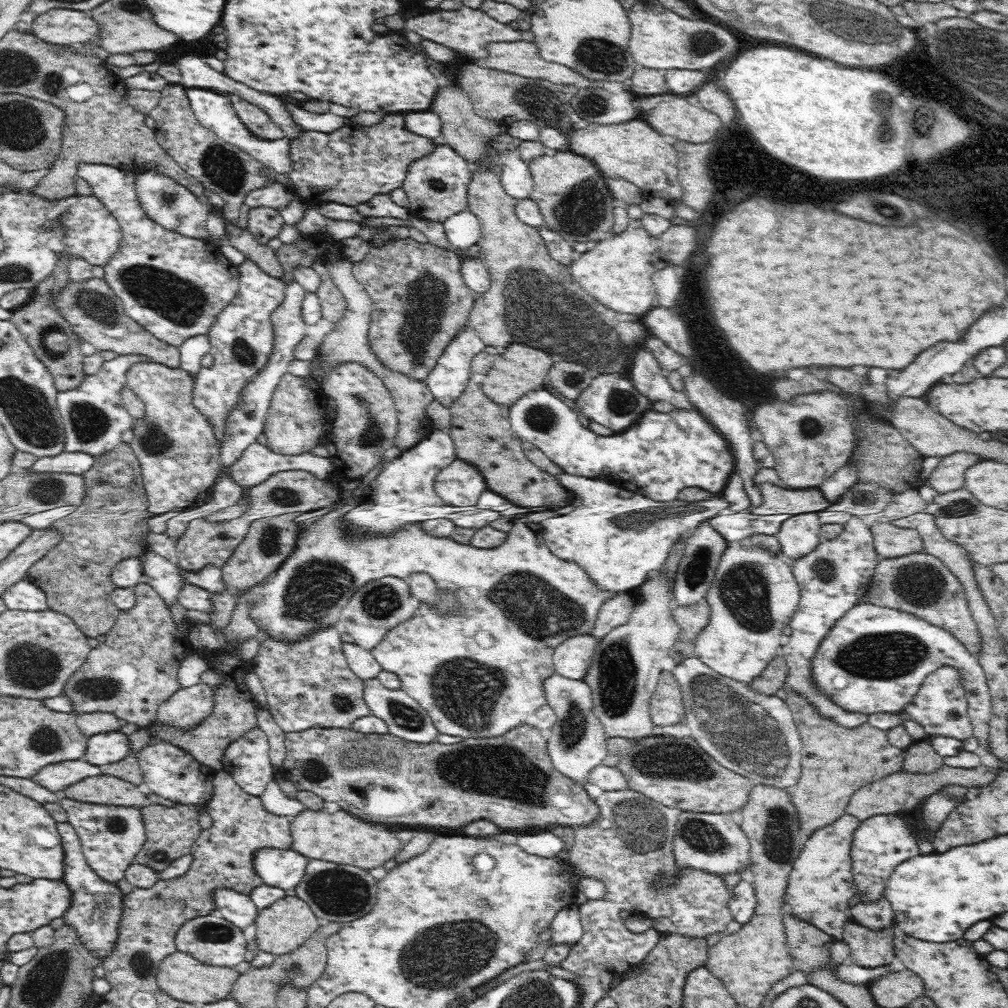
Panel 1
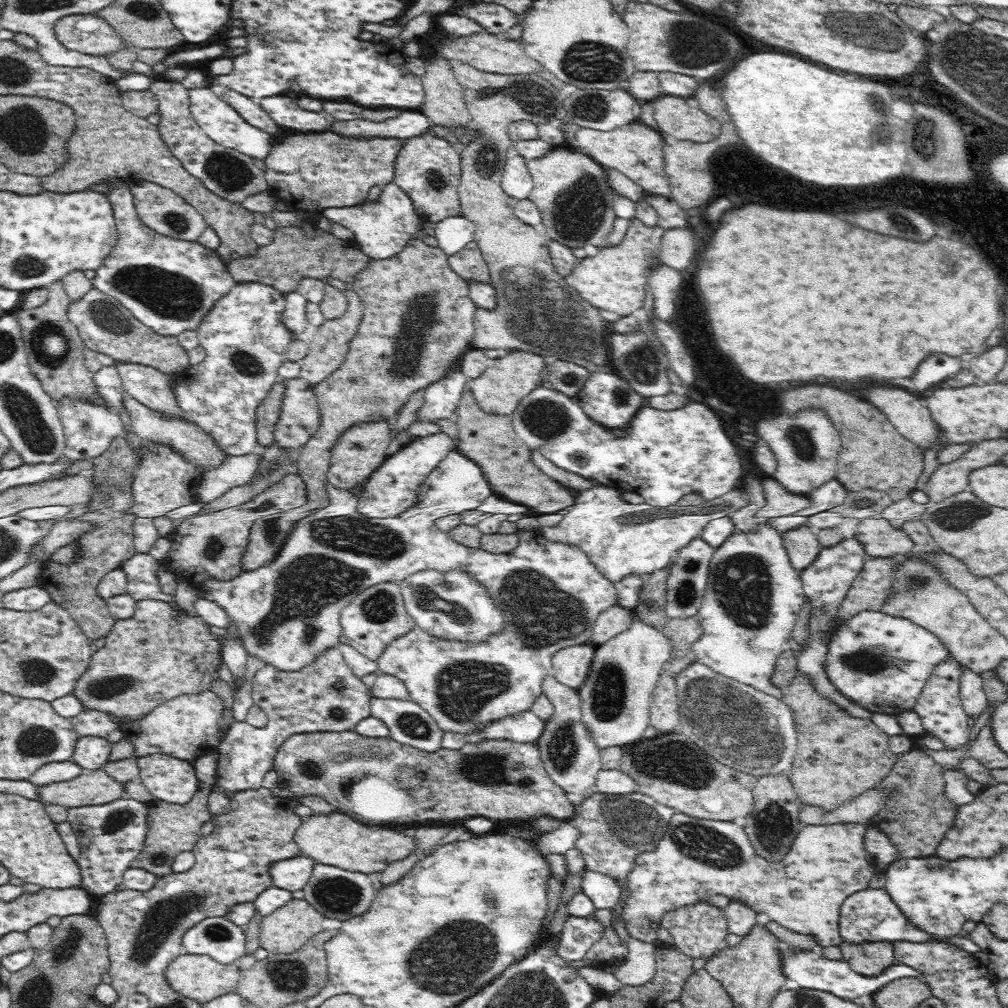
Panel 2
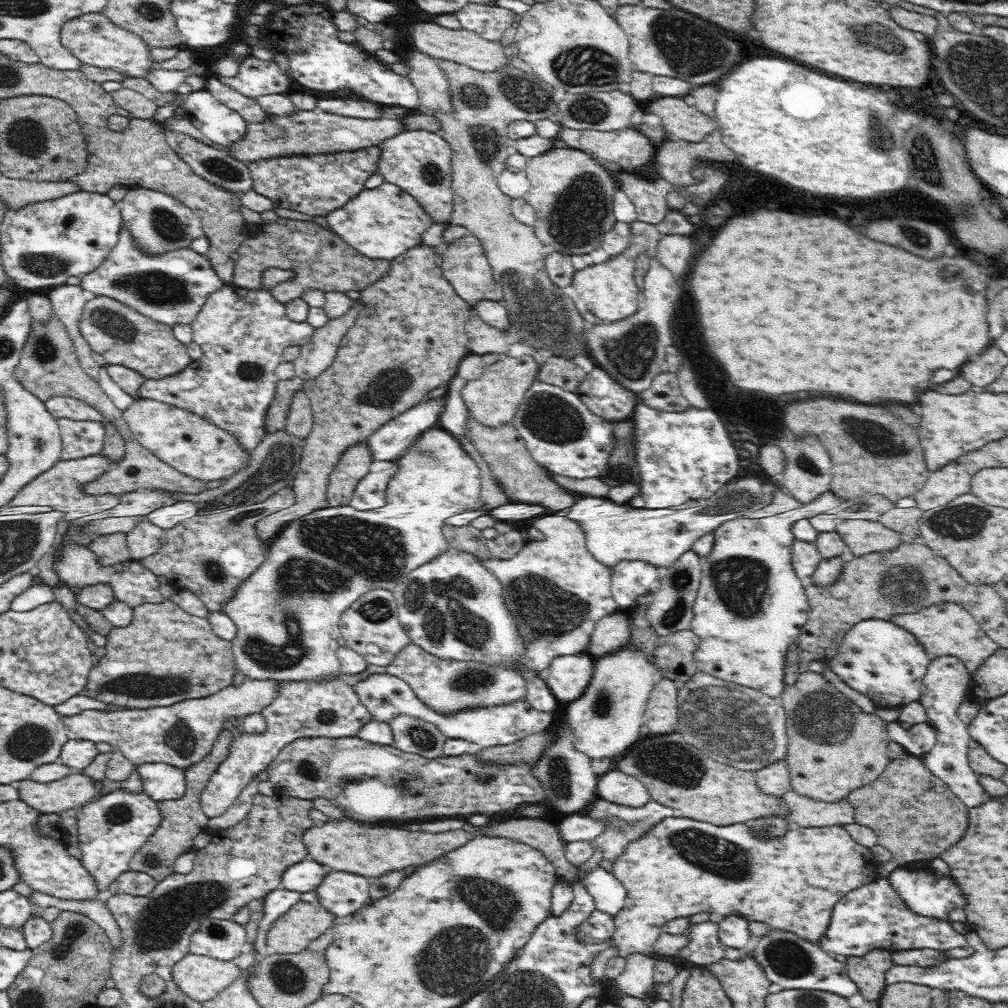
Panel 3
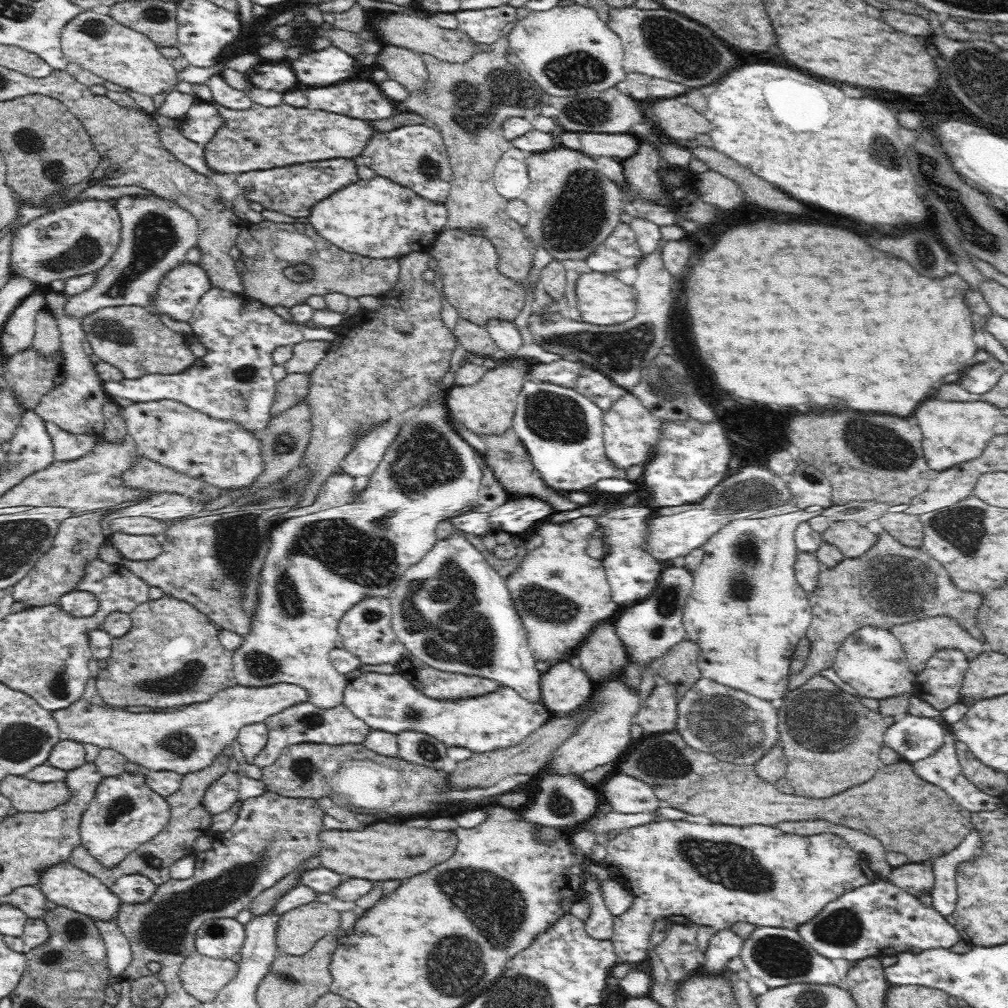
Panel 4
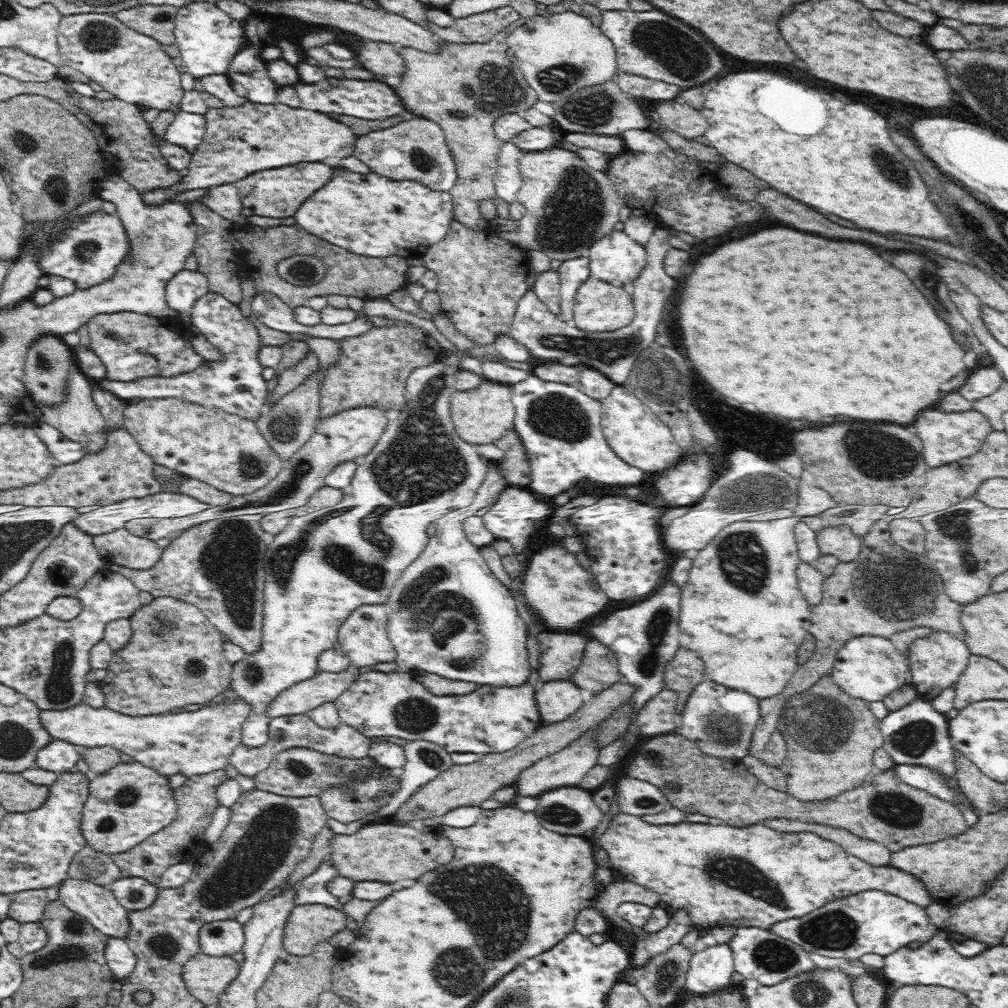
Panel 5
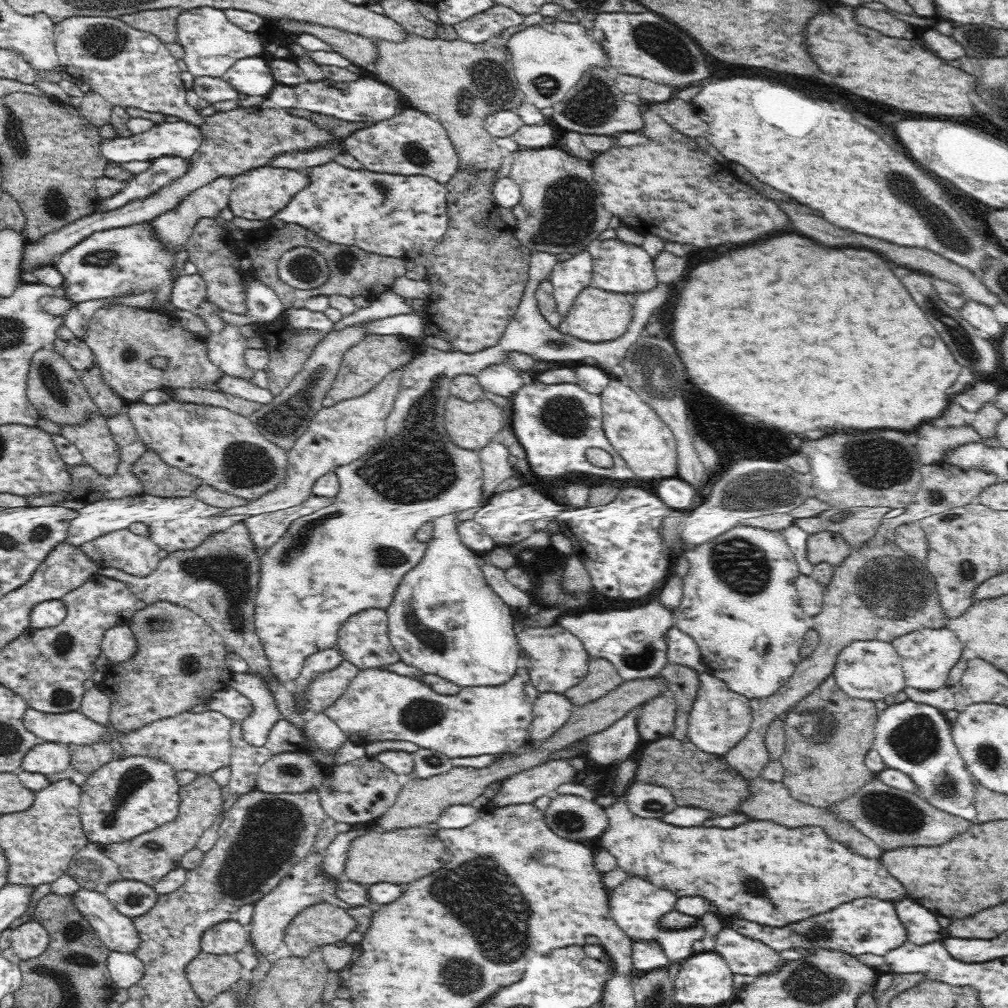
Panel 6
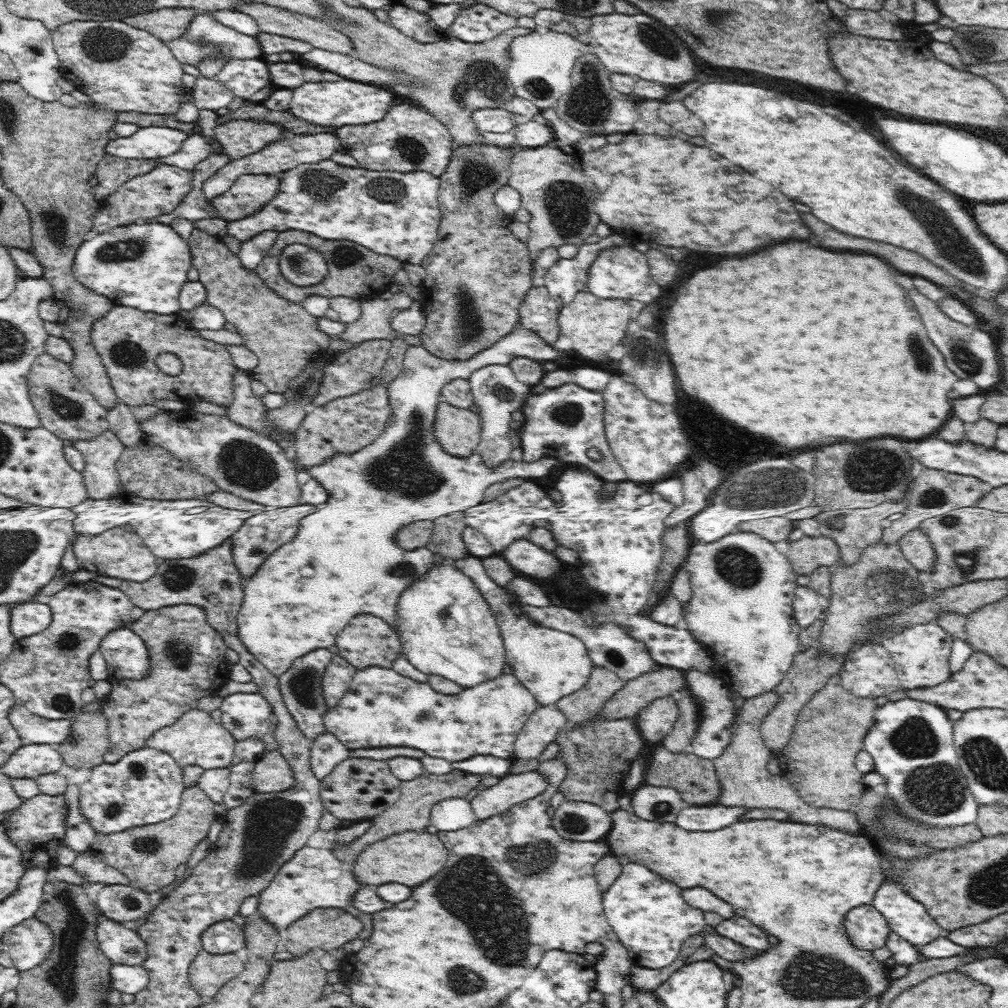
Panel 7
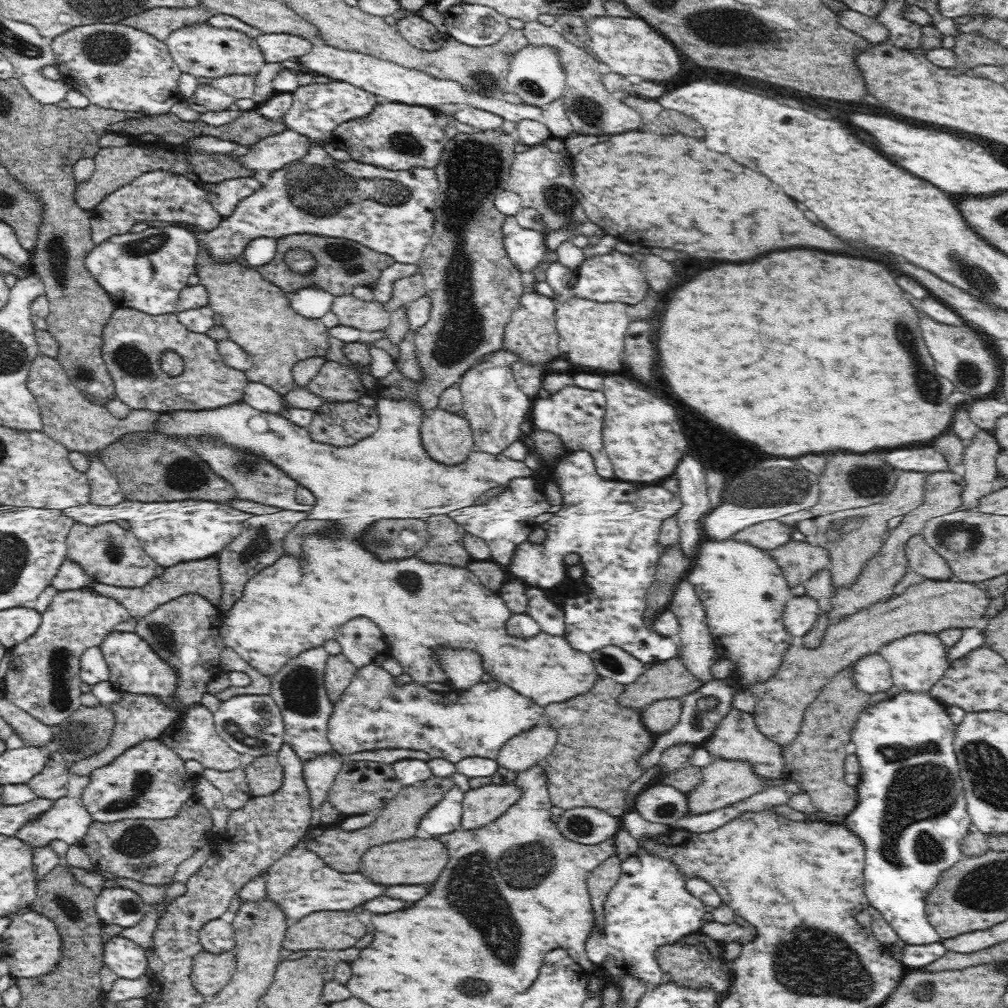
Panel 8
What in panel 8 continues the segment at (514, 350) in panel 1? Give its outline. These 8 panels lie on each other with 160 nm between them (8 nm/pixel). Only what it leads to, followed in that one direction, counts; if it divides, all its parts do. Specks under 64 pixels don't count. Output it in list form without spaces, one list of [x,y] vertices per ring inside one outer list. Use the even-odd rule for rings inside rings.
[[[441,408],[429,409],[420,425],[425,452],[442,465],[464,462],[476,450],[468,420]]]

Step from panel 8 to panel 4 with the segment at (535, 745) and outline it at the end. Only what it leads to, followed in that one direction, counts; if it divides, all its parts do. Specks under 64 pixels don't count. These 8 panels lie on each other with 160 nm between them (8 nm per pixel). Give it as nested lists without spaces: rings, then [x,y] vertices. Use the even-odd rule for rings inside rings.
[[[575,661],[550,664],[541,676],[540,689],[545,709],[557,717],[576,713],[594,692],[592,679]]]

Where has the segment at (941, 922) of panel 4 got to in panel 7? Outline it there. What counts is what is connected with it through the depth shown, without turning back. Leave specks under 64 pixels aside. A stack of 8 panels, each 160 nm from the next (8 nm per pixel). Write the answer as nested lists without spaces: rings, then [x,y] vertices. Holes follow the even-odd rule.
[[[872,904],[856,906],[848,911],[843,927],[856,947],[869,951],[886,947],[889,934],[893,932],[884,915]],[[735,915],[732,918],[724,919],[715,927],[715,932],[726,938],[731,938],[742,946],[755,948],[756,950],[766,950],[770,946],[768,934],[759,926],[753,924],[747,918]]]

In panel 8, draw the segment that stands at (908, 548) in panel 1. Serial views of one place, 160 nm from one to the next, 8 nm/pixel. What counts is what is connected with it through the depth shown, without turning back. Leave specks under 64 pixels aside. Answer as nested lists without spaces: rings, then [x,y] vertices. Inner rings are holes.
[[[811,539],[804,542],[791,540],[768,553],[776,559],[791,587],[804,584],[819,570],[831,567],[829,552],[816,546]]]

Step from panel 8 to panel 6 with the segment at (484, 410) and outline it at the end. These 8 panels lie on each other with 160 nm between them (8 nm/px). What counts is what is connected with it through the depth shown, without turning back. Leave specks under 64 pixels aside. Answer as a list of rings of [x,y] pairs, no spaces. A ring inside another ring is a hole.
[[[507,363],[488,366],[488,368],[483,368],[477,372],[476,375],[484,390],[498,394],[498,396],[504,396],[509,400],[524,386],[524,378],[520,372]],[[492,440],[488,446],[478,451],[483,468],[483,493],[480,506],[486,504],[489,498],[496,494],[494,490],[501,485],[504,480],[514,477],[513,463],[508,460],[509,452],[506,447],[497,441]]]

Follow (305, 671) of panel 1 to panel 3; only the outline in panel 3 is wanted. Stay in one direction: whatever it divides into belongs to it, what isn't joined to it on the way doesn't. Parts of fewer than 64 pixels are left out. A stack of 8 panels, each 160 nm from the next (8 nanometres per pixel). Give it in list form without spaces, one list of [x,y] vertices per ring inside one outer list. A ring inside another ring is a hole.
[[[342,672],[335,680],[278,681],[277,687],[275,700],[261,711],[261,717],[267,724],[266,730],[252,734],[240,727],[240,732],[233,737],[228,757],[218,765],[200,795],[201,807],[209,819],[223,815],[240,792],[249,787],[248,783],[259,772],[267,770],[279,752],[293,741],[312,737],[356,737],[364,724],[373,719],[361,705],[352,684],[344,680]]]

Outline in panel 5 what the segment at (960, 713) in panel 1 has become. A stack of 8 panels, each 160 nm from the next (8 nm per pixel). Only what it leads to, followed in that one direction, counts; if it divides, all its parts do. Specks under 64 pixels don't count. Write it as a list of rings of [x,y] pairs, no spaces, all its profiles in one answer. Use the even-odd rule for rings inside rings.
[[[942,631],[929,634],[926,638],[915,639],[909,644],[909,650],[906,653],[910,675],[913,678],[912,686],[918,695],[926,701],[932,701],[943,690],[955,687],[971,656],[965,641]],[[895,765],[893,769],[898,780],[906,785],[913,786],[914,789],[925,790],[926,793],[949,803],[958,802],[958,794],[949,788],[949,781],[945,780],[940,772],[933,772],[933,769],[922,765]]]

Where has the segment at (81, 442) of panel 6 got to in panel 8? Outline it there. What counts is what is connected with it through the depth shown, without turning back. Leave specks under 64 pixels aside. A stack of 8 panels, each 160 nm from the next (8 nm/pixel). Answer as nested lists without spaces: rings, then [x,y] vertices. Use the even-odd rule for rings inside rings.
[[[103,449],[89,454],[91,464],[84,472],[91,488],[90,503],[100,506],[112,506],[125,500],[120,480],[114,479],[101,459]]]

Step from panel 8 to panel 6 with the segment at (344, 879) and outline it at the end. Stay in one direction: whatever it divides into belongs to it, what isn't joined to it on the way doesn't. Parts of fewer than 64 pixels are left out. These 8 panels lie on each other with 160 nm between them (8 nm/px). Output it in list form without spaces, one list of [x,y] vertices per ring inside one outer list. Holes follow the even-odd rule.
[[[310,852],[300,859],[289,870],[289,873],[278,883],[278,886],[267,892],[260,900],[253,904],[253,917],[245,925],[250,942],[247,950],[254,956],[260,952],[264,957],[274,959],[274,954],[283,941],[287,926],[294,920],[300,910],[319,903],[334,903],[336,901],[335,889],[338,888],[338,879],[332,879],[322,869],[324,853]]]

